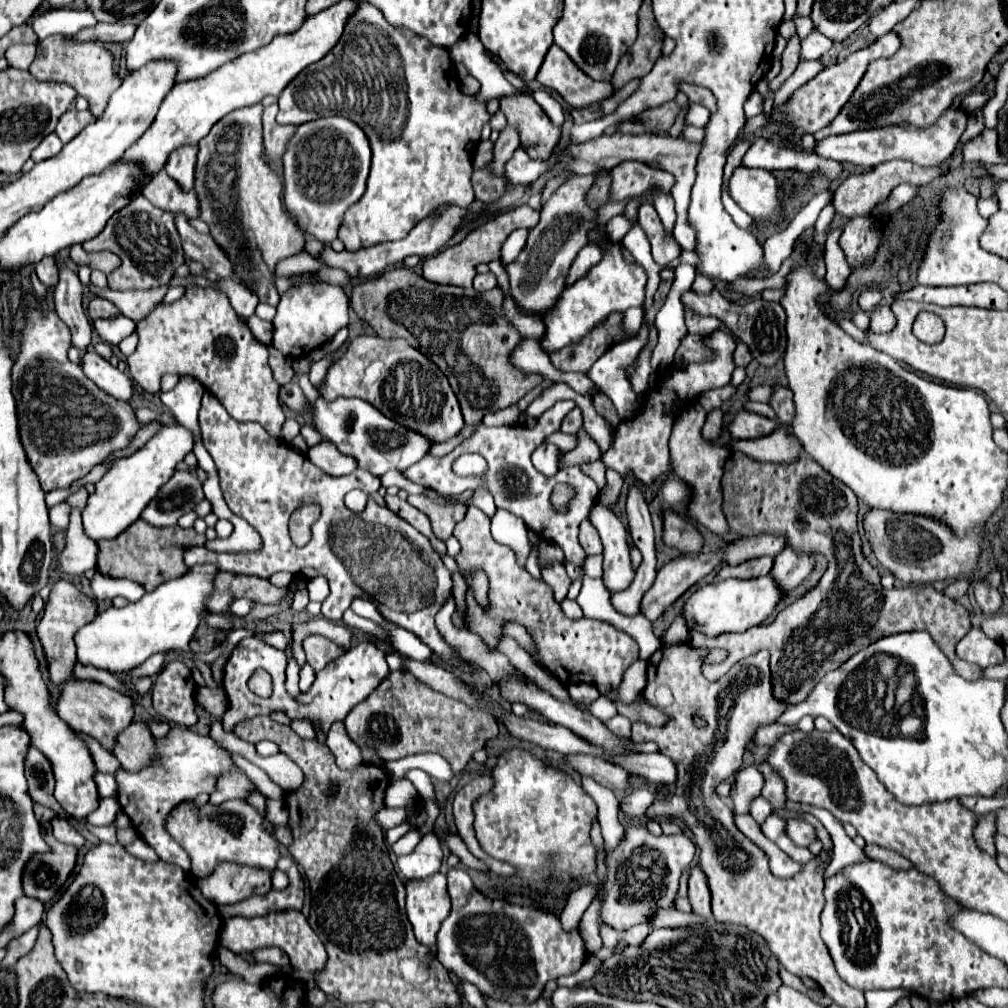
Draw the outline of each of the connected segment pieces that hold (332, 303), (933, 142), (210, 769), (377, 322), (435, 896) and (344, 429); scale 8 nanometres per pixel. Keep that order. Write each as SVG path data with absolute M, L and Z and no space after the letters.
M326 282L292 286L282 294L278 304L278 316L272 320L272 346L280 350L286 358L306 356L308 352L326 344L342 326L348 324L348 310L350 302L340 286L332 286Z
M948 108L936 124L932 124L926 130L912 128L912 126L890 126L890 128L874 128L874 130L856 130L848 134L828 136L824 140L816 140L814 152L832 160L852 162L864 168L874 168L880 162L886 160L910 160L920 166L934 166L944 162L948 156L952 156L962 132L966 128L966 112L962 108Z
M174 726L166 738L158 738L158 764L154 768L144 768L136 774L118 772L118 802L122 810L130 816L134 828L146 844L150 844L160 860L174 862L186 872L190 872L190 860L176 842L170 842L166 832L166 820L182 802L194 800L198 794L212 794L216 790L218 778L234 766L232 754L210 736L202 736L190 728Z
M400 268L388 270L380 278L354 286L352 308L362 320L366 320L376 330L380 338L404 338L410 346L428 356L444 372L460 402L466 424L480 422L484 414L492 410L508 408L542 382L542 376L522 376L522 372L514 372L510 368L510 348L514 348L514 344L520 340L520 334L502 318L500 288L476 292L474 288L444 286L430 282L424 276L418 276L410 268Z
M442 872L424 880L406 882L406 914L416 940L432 946L442 920L450 914L450 896Z
M318 398L314 404L314 424L324 438L338 446L340 452L356 458L358 468L368 470L374 476L382 476L388 470L404 470L422 460L434 446L428 436L404 428L362 398L336 398L334 402Z

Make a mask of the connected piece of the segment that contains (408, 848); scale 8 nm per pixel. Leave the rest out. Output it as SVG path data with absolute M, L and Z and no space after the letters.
M412 828L408 834L404 834L394 846L392 846L392 850L400 856L400 854L408 854L408 852L412 852L414 848L416 848L416 844L420 842L420 838L422 838L422 834L420 834L420 830L418 828Z

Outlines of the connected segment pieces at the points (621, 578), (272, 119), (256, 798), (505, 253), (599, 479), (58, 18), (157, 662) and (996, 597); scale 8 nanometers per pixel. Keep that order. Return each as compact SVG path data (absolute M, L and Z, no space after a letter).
M596 502L590 510L588 520L598 530L604 544L604 584L608 590L626 588L634 570L630 566L630 546L628 546L628 530L620 522L620 518L608 508Z
M270 104L268 108L264 108L262 114L262 122L264 122L264 148L266 148L266 156L268 158L280 158L284 148L286 148L286 140L294 134L294 126L280 126L276 122L278 113L278 104Z
M252 792L248 798L246 798L246 802L250 804L250 806L254 806L260 814L262 814L262 818L266 818L266 802L268 802L268 798L262 794L262 792Z
M518 228L506 238L506 242L502 244L502 262L504 264L510 264L510 260L514 260L522 252L522 248L526 244L526 236L528 236L528 230Z
M596 460L596 462L590 462L590 464L582 464L580 466L598 486L598 492L604 494L606 490L606 478L604 478L604 462L602 460Z
M48 10L32 20L34 32L44 40L52 34L74 34L78 28L96 24L90 10L78 10L76 14L62 14L62 10Z
M165 652L154 654L142 665L132 670L129 675L136 677L152 677L162 670L164 660Z
M982 580L982 582L976 584L974 592L976 592L976 602L982 608L984 616L994 616L994 614L1000 612L1000 608L1002 608L1002 596L1000 596L1000 592L996 588L988 588L986 582Z

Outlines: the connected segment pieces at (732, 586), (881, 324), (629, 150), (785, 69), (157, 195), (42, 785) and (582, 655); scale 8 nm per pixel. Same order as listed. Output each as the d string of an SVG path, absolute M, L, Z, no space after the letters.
M770 576L754 578L754 580L722 580L716 584L706 584L698 588L684 604L682 616L686 620L688 630L696 630L704 636L716 638L728 632L744 632L750 626L758 626L764 622L774 608L782 602L782 592L770 580Z
M876 306L870 312L870 330L876 334L888 334L896 326L896 316L890 306Z
M602 134L590 142L584 142L580 146L572 146L570 152L574 158L570 160L560 160L562 166L572 168L576 174L594 174L598 168L612 170L616 164L622 160L640 160L646 162L654 168L666 168L676 176L676 186L672 188L672 198L676 202L676 212L678 220L674 226L674 238L684 250L694 250L694 232L690 232L690 226L686 226L686 204L690 202L690 188L696 178L696 162L698 154L702 150L702 144L688 142L684 138L670 138L670 136L652 136L652 134L642 134L642 136L632 136L632 134Z
M793 37L788 40L788 46L786 46L786 50L782 53L781 56L781 71L774 80L770 80L770 86L772 86L772 90L778 90L780 86L782 86L782 82L793 74L796 70L798 64L800 63L800 51L801 51L801 39L799 37Z
M164 170L158 172L140 192L164 212L184 212L188 218L198 218L198 198L194 196L194 190L182 192Z
M30 746L28 758L26 758L26 778L28 778L28 786L30 786L30 796L36 804L42 804L50 810L56 810L54 804L54 776L52 776L52 768L50 762L46 758L40 756L42 752L38 752L36 748Z
M476 506L468 508L466 518L456 524L454 536L460 540L462 546L462 552L456 556L458 566L462 570L480 568L486 572L490 580L490 592L488 592L490 614L484 614L470 594L466 596L472 618L472 630L478 636L482 636L490 648L496 646L500 638L500 624L504 620L514 620L524 624L532 634L538 648L540 664L552 670L564 684L596 682L596 684L610 684L612 688L620 684L626 668L638 660L638 644L634 642L632 636L598 620L590 618L570 620L562 612L560 604L554 600L550 586L534 580L532 576L526 576L528 572L516 564L512 548L498 544L492 538L490 518L480 508Z

